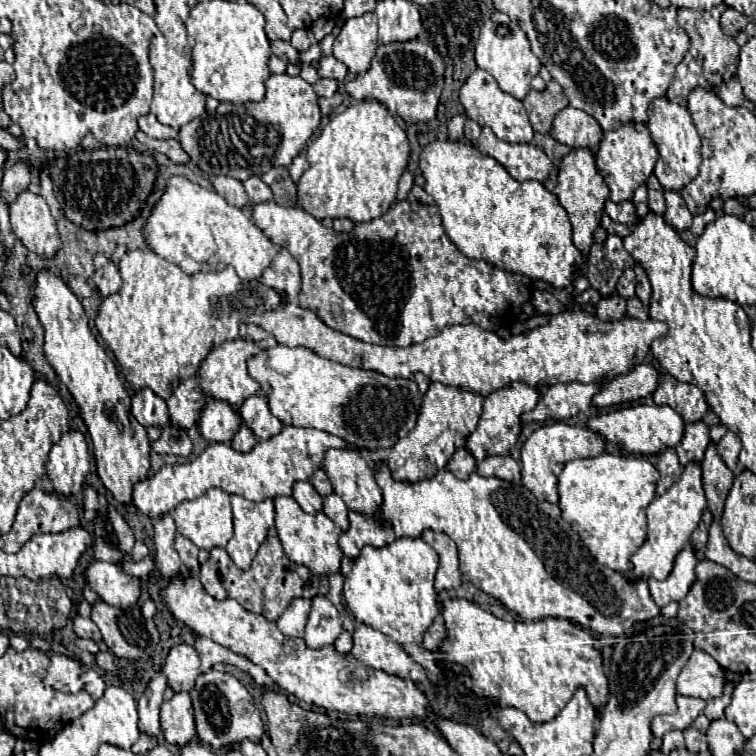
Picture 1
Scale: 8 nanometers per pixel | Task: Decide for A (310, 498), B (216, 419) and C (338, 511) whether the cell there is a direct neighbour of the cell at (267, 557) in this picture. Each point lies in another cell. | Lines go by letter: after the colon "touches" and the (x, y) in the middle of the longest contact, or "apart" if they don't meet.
A: apart
B: apart
C: apart

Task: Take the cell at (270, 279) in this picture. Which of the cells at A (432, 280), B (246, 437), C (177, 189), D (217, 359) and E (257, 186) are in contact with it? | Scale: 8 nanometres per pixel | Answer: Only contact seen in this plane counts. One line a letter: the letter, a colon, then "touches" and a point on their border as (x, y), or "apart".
A: touches (298, 266)
B: apart
C: touches (269, 264)
D: apart
E: apart

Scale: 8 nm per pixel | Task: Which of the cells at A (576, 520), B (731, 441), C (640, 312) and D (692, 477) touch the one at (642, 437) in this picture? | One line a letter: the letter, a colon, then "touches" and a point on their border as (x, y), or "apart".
A: touches (634, 454)
B: apart
C: apart
D: apart

